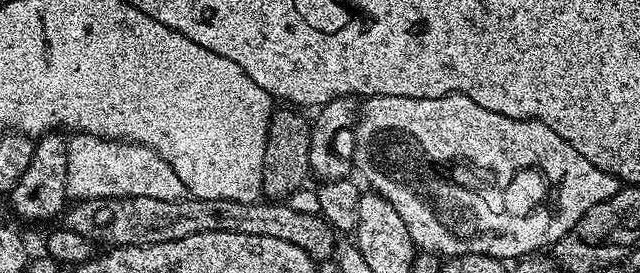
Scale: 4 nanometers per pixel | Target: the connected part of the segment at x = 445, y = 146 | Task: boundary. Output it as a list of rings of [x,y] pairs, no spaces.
[[[371,95],[361,104],[358,116],[358,126],[354,132],[354,143],[366,143],[370,139],[370,131],[378,131],[378,127],[406,127],[406,131],[414,131],[422,143],[426,143],[426,151],[430,155],[452,155],[452,141],[464,141],[464,147],[470,149],[486,167],[498,167],[498,171],[514,171],[514,167],[522,167],[522,163],[538,163],[546,175],[550,175],[550,191],[554,191],[554,203],[558,203],[558,195],[562,193],[562,205],[568,211],[568,217],[572,215],[572,222],[584,217],[592,205],[612,197],[620,186],[619,180],[613,175],[604,173],[604,169],[596,169],[588,157],[580,157],[576,149],[568,141],[560,137],[560,133],[552,133],[548,125],[544,125],[538,119],[514,119],[510,115],[492,113],[492,109],[484,109],[476,105],[466,95],[445,95],[435,99],[417,99],[416,97],[388,97],[387,95]]]

